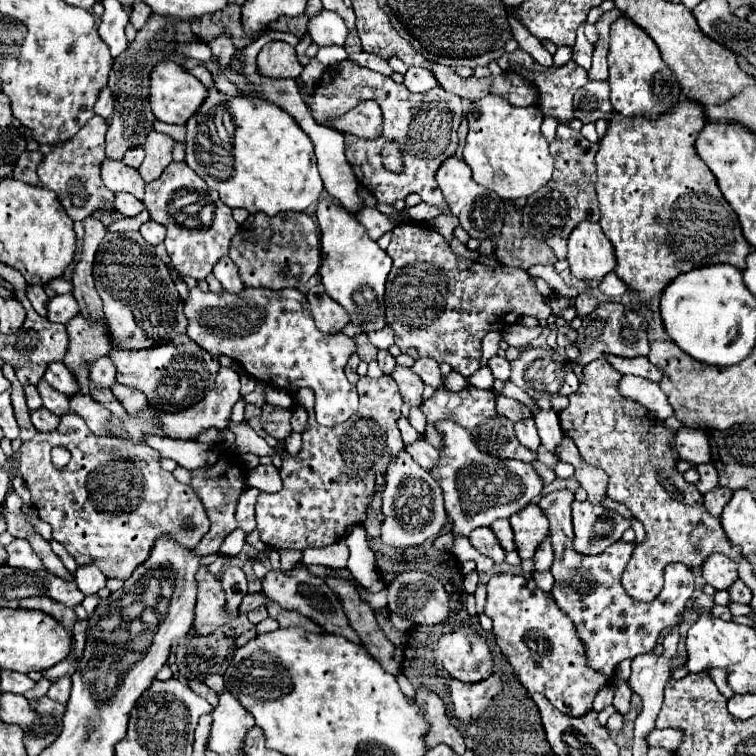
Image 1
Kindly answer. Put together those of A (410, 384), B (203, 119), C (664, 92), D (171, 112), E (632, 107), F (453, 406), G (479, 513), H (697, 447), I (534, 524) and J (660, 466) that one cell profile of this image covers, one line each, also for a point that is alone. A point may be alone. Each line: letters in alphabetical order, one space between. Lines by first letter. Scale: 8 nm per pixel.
A
B
C E
D
F
G
H
I
J

